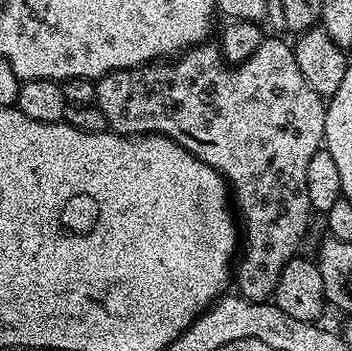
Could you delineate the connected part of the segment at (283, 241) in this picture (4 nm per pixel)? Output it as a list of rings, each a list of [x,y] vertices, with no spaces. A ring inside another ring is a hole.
[[[265,38],[262,45],[258,45],[256,52],[250,58],[235,65],[224,62],[219,46],[197,45],[188,48],[179,57],[171,61],[157,61],[143,67],[127,67],[121,71],[112,71],[109,75],[103,75],[95,80],[96,98],[95,106],[106,117],[108,127],[118,135],[167,135],[180,147],[184,147],[198,161],[210,165],[219,175],[224,176],[229,188],[231,198],[234,200],[235,210],[238,212],[239,222],[242,224],[242,246],[238,251],[238,258],[234,263],[234,287],[244,299],[255,303],[267,303],[276,294],[278,277],[284,266],[297,254],[296,246],[304,239],[308,231],[308,194],[306,193],[306,165],[310,165],[310,157],[314,157],[316,151],[321,150],[324,142],[324,109],[325,100],[314,89],[310,89],[306,77],[298,69],[296,52],[291,46],[288,47],[280,39]]]

